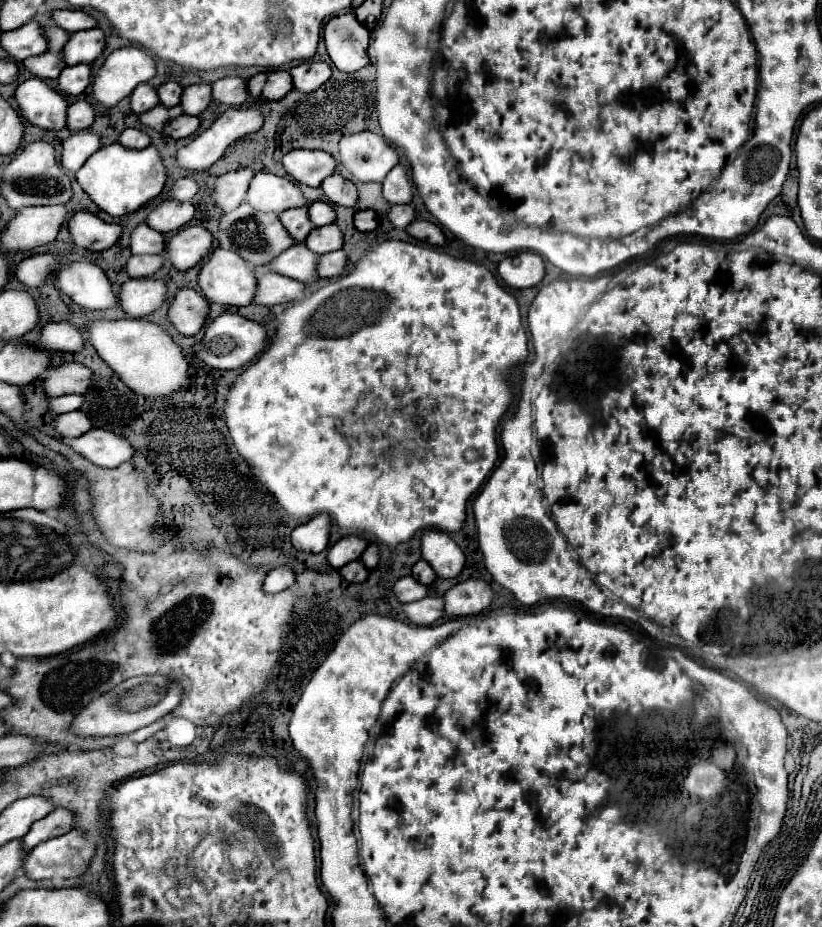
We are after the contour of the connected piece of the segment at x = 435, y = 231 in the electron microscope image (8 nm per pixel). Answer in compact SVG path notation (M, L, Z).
M413 220L409 226L407 226L407 234L417 238L417 240L423 240L427 244L433 244L433 246L441 246L445 244L445 236L441 232L439 226L427 222L427 220Z

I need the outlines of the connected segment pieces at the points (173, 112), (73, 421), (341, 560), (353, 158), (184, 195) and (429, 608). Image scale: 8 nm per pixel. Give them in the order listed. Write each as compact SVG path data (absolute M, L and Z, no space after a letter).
M157 104L155 108L139 114L139 122L145 124L147 128L153 128L153 130L161 132L163 126L165 126L165 122L171 116L177 116L177 114L181 114L181 108L179 106L175 106L175 108L163 108L163 104Z
M73 410L73 412L67 412L67 414L55 416L53 418L53 428L63 438L75 438L75 436L81 436L83 432L91 430L91 420L81 416L79 410Z
M345 536L341 538L327 554L327 562L331 568L339 570L345 564L359 560L359 556L363 554L363 550L367 548L367 540L363 540L361 536Z
M359 132L359 134L347 134L339 140L339 160L353 180L357 180L357 182L383 182L387 172L399 162L399 156L383 140L381 134Z
M179 178L171 188L171 198L179 202L189 202L197 194L199 186L193 178Z
M427 596L423 600L403 604L403 612L411 624L431 626L439 618L443 618L443 598L441 596Z

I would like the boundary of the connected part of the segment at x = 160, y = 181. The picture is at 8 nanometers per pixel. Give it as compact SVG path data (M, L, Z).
M117 142L111 146L99 148L81 166L75 178L79 186L89 194L89 198L111 216L123 216L123 214L135 212L139 206L159 196L167 180L161 156L155 146L147 146L143 150L127 150Z

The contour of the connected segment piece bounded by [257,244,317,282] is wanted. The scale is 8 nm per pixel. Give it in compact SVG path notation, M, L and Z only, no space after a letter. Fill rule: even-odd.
M293 244L267 264L259 266L257 270L263 272L277 272L283 276L289 276L299 282L313 282L315 280L315 260L317 254L313 254L305 244Z

